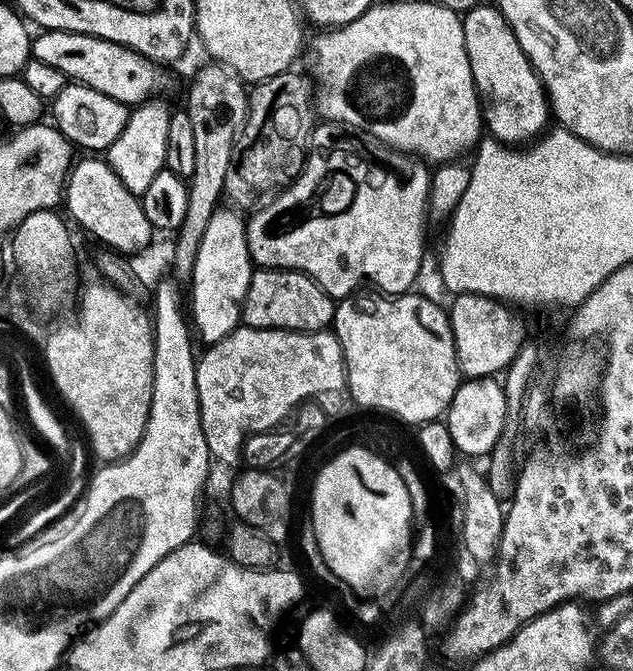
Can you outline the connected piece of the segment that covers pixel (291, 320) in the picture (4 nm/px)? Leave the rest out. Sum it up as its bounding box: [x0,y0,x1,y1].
[243,268,337,332]

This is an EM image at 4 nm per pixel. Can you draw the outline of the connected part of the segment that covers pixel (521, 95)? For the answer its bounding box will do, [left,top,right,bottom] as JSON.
[463,6,550,146]

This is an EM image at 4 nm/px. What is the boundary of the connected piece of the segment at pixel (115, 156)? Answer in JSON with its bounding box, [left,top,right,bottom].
[106,100,173,198]

